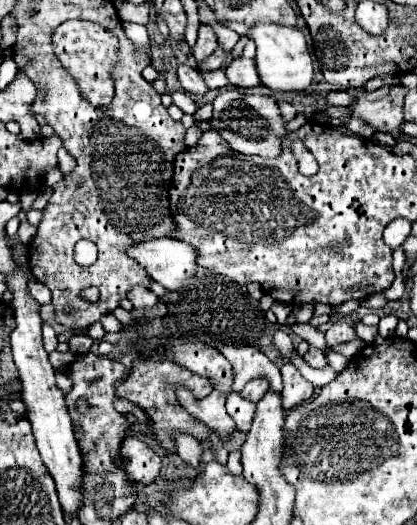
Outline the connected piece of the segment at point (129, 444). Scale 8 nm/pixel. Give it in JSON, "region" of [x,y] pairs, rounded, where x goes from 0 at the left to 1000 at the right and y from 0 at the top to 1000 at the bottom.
{"region":[[[305,834],[290,850],[305,910],[333,922],[362,922],[381,907],[386,872],[333,834]]]}

